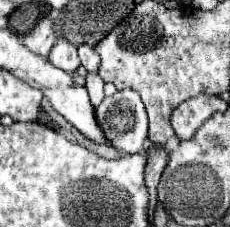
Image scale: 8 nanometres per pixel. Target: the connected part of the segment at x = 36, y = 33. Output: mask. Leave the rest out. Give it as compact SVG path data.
M45 16L38 21L28 35L22 37L22 43L39 55L49 55L52 47L57 41L57 35L53 29L53 19Z

